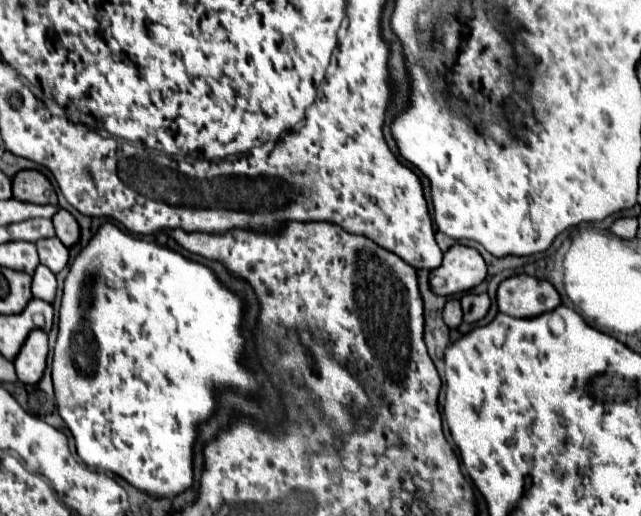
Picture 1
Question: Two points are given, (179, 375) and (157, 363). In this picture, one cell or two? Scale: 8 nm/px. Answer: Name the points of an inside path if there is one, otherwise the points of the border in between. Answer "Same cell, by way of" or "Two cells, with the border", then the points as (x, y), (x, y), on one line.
Same cell, by way of (169, 364)

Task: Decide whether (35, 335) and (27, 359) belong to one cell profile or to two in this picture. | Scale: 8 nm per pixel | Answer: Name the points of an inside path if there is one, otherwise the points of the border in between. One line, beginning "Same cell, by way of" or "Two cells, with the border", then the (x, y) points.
Same cell, by way of (28, 348)

